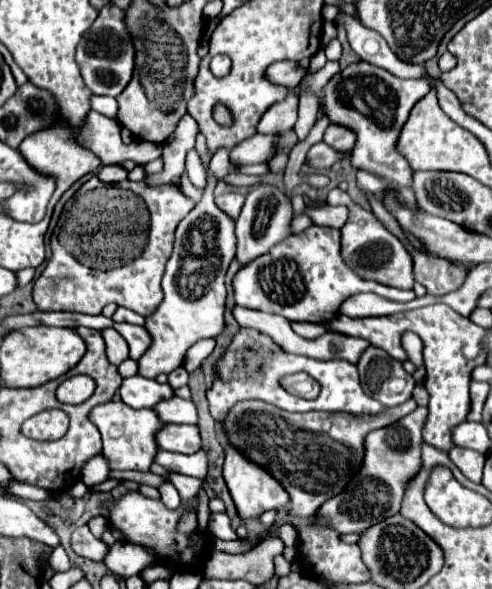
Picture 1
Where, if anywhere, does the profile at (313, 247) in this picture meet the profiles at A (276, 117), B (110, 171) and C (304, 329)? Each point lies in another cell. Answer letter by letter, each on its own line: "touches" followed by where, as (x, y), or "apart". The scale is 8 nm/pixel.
A: apart
B: apart
C: touches (310, 322)

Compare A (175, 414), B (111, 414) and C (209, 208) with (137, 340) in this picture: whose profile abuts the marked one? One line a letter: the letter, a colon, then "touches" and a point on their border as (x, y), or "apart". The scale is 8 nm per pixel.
A: apart
B: apart
C: touches (151, 341)

